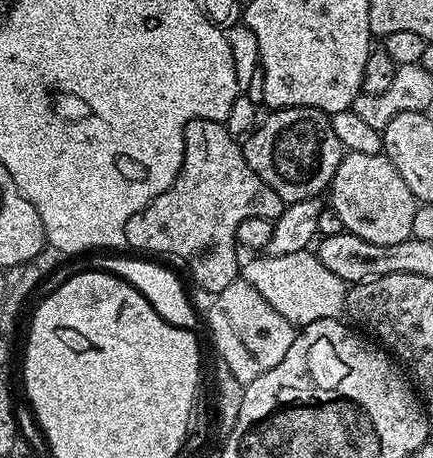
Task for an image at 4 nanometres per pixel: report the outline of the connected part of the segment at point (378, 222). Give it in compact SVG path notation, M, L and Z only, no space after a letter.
M347 151L331 179L330 195L329 206L341 217L343 230L350 235L373 241L373 245L397 245L412 238L417 200L386 155Z

